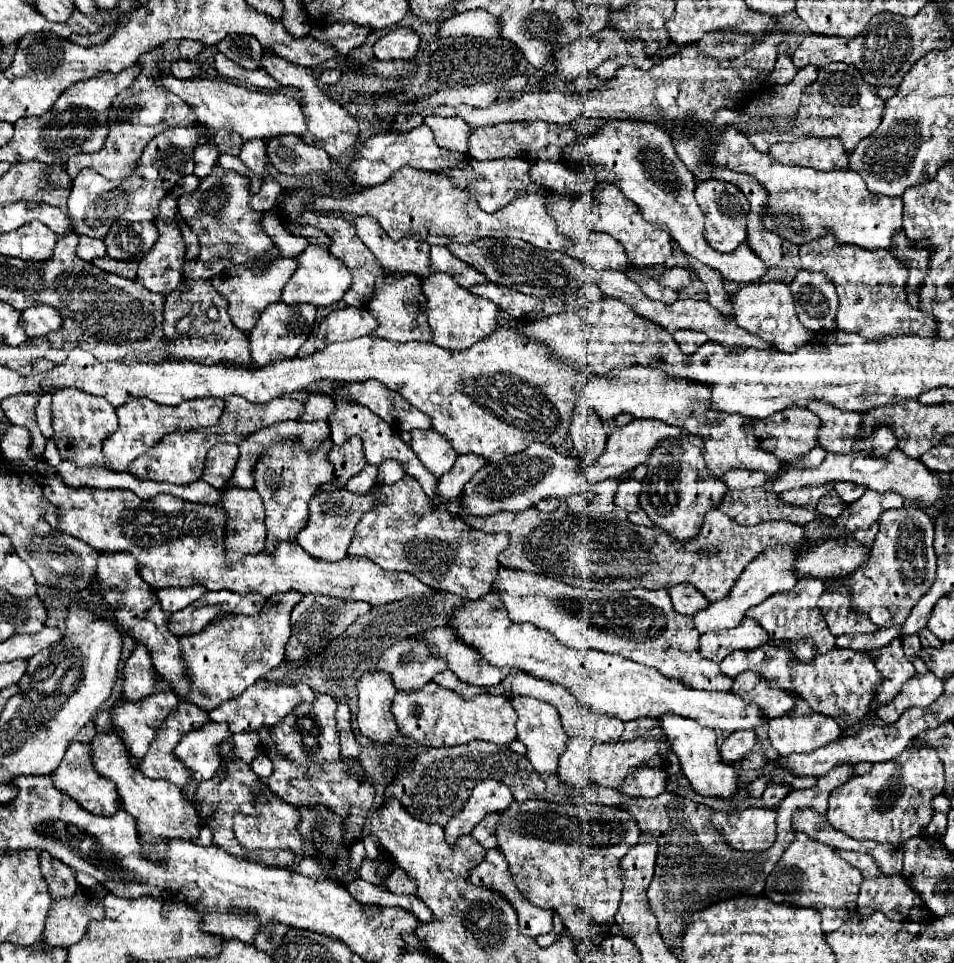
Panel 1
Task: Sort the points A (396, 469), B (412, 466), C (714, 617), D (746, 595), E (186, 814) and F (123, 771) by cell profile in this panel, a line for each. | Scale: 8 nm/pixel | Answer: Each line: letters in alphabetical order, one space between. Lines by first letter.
A
B
C D
E F

